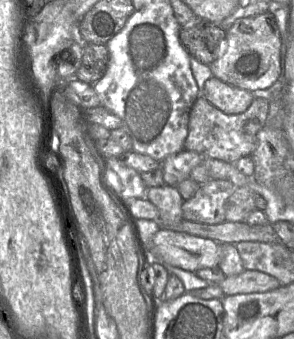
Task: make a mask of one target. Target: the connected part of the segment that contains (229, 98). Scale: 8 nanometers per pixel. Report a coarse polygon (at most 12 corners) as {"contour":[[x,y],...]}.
{"contour":[[212,76],[202,96],[225,114],[249,108],[255,94]]}

